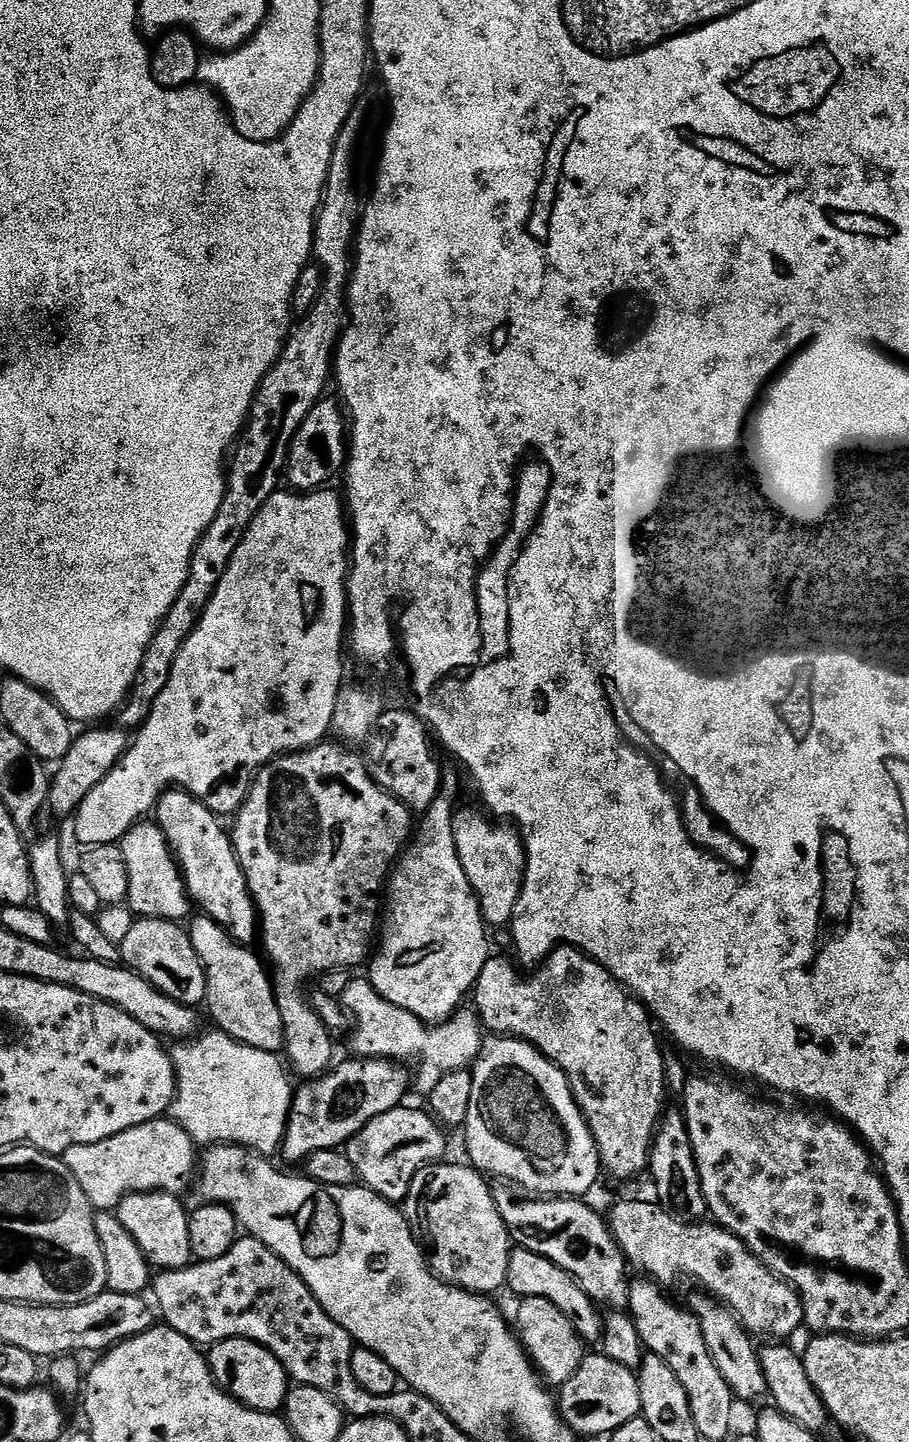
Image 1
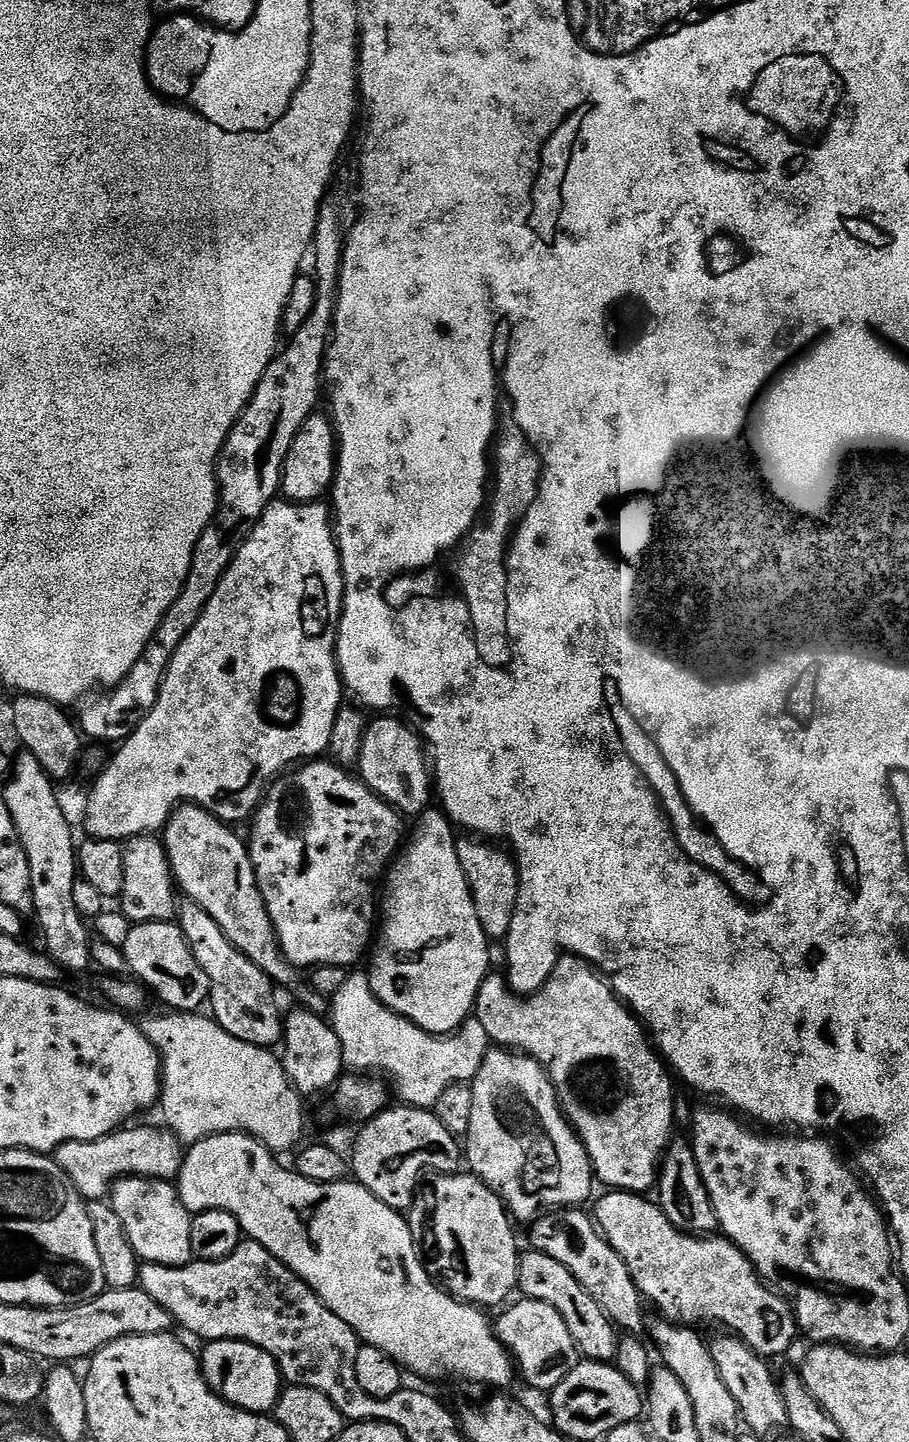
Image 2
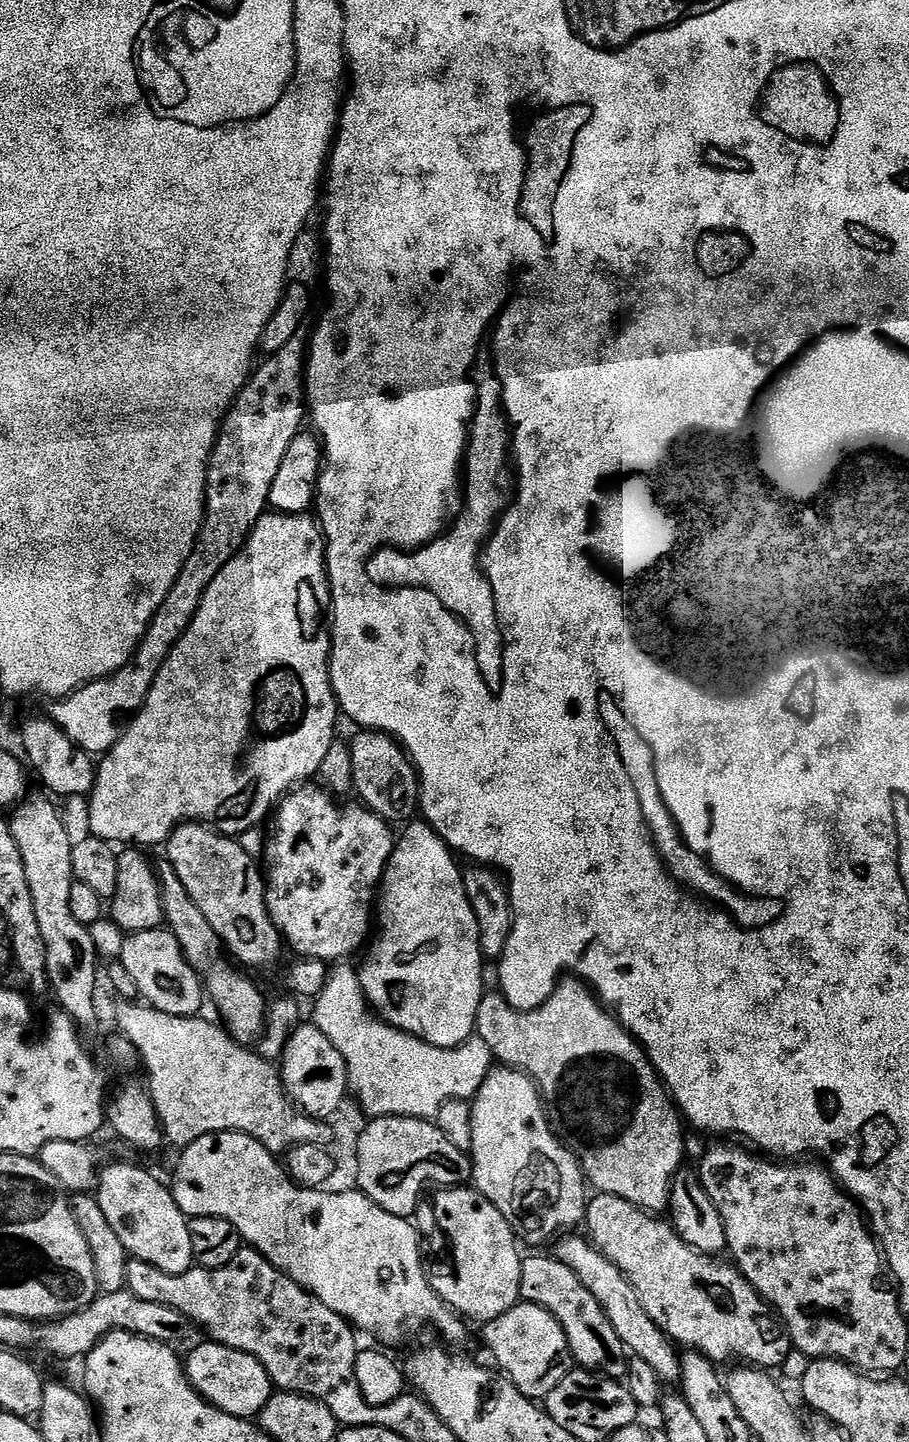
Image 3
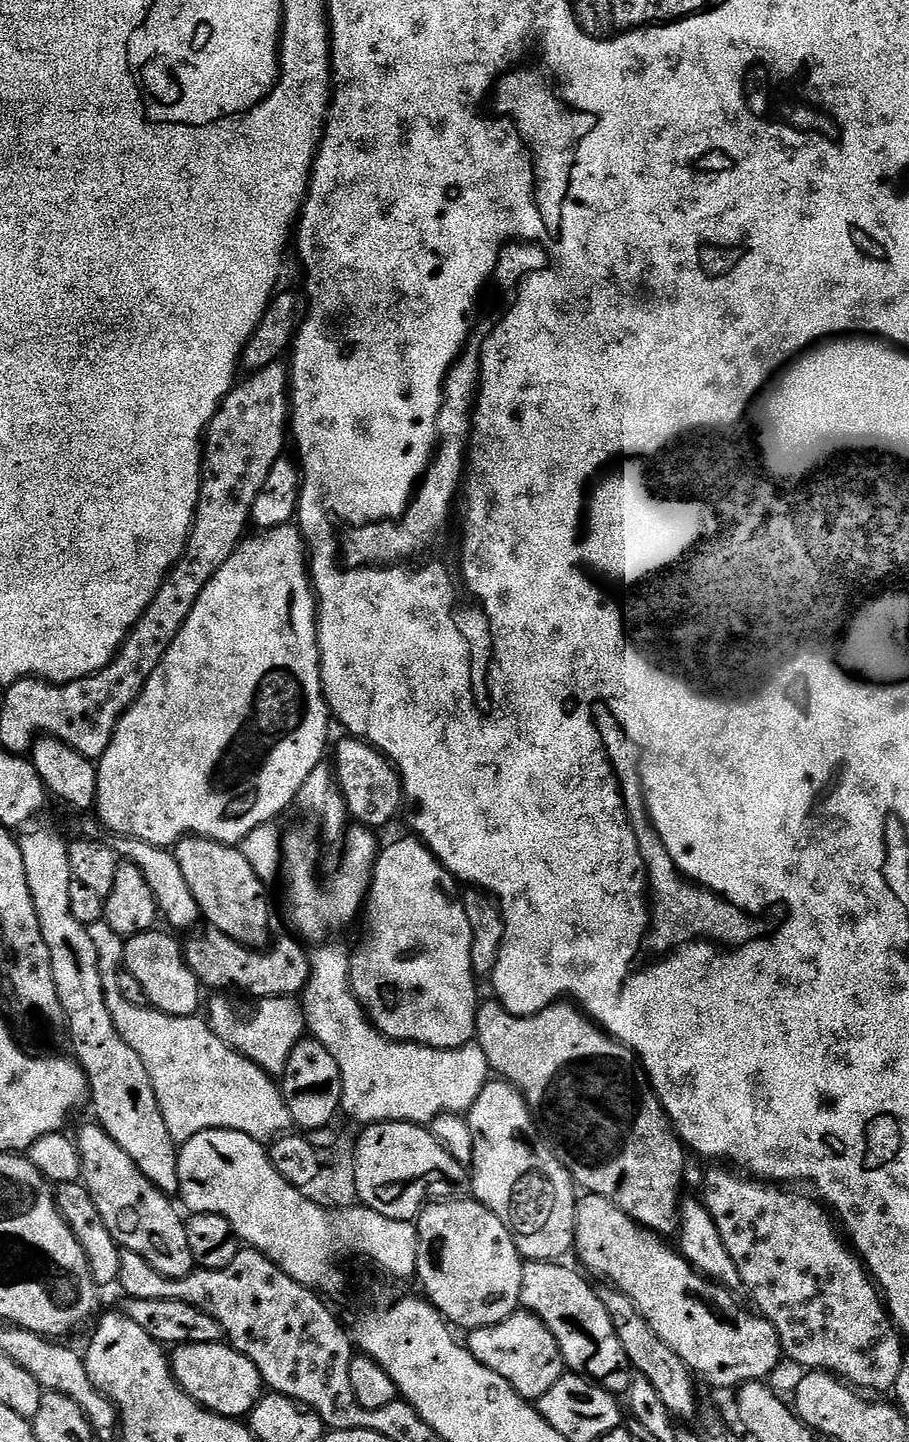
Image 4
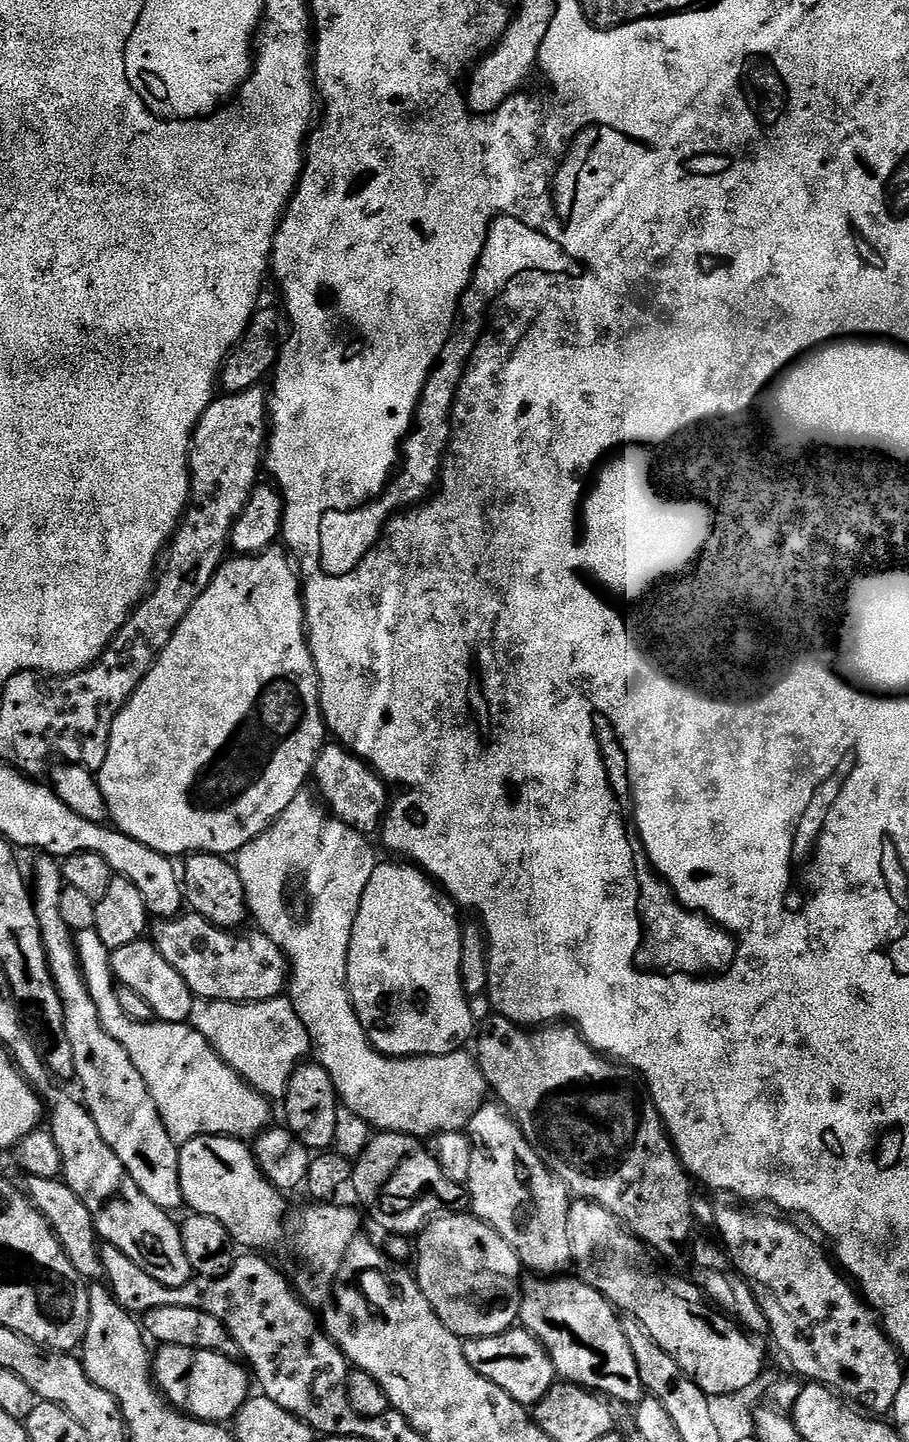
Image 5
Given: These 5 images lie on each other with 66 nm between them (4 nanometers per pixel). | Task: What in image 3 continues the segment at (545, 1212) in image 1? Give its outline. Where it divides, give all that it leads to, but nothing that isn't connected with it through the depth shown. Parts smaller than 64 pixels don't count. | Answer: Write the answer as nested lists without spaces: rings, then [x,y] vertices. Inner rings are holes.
[[[564,1234],[555,1241],[555,1244],[557,1243],[554,1249],[556,1259],[570,1266],[570,1270],[574,1270],[582,1286],[586,1286],[586,1290],[590,1290],[590,1294],[598,1298],[598,1306],[602,1306],[606,1318],[610,1318],[610,1326],[614,1326],[614,1334],[618,1334],[625,1349],[635,1359],[646,1362],[646,1366],[650,1366],[650,1370],[654,1370],[654,1374],[665,1385],[672,1383],[675,1385],[680,1378],[681,1361],[677,1345],[669,1340],[668,1335],[653,1322],[650,1314],[646,1314],[642,1302],[638,1302],[638,1294],[634,1294],[634,1286],[630,1286],[630,1282],[622,1272],[583,1235],[580,1235],[581,1237],[572,1235],[576,1234]]]

